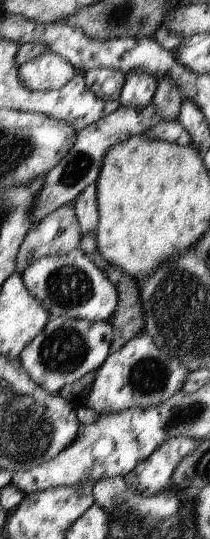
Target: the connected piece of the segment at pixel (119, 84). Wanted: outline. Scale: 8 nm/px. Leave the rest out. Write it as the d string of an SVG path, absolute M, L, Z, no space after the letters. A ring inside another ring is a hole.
M95 68L84 72L83 78L95 96L115 101L119 99L121 90L125 87L126 75L116 69Z

